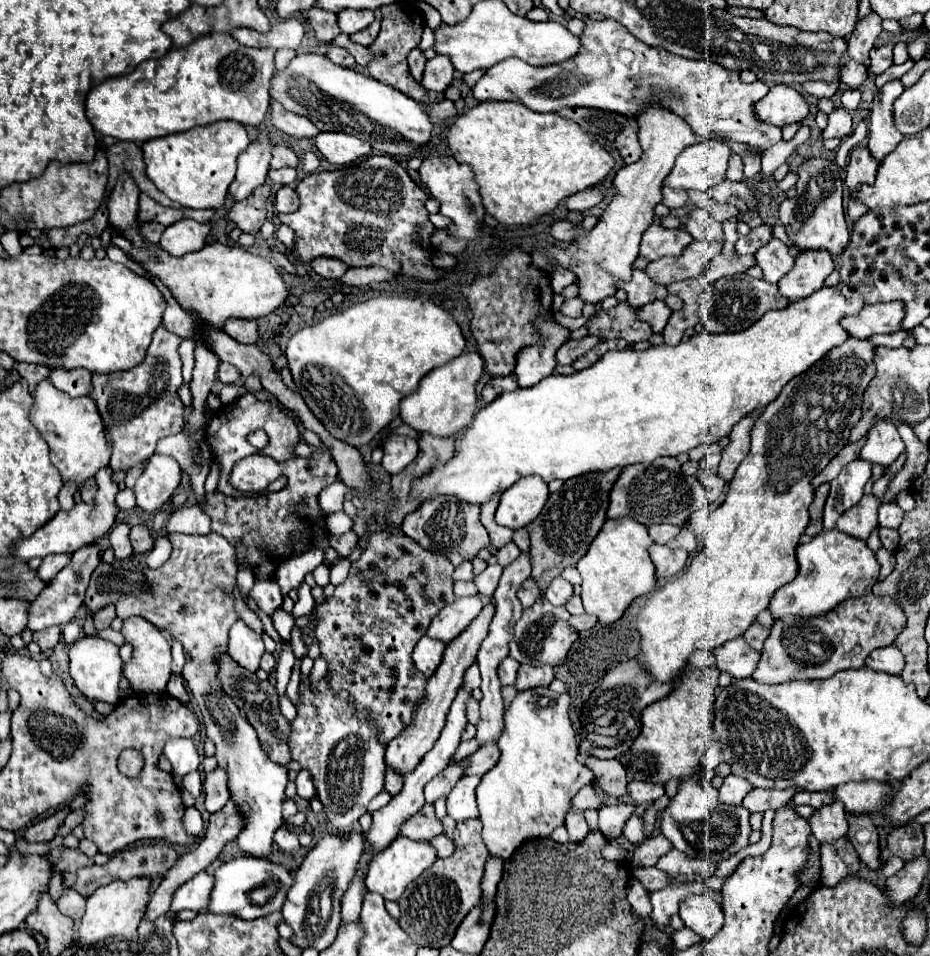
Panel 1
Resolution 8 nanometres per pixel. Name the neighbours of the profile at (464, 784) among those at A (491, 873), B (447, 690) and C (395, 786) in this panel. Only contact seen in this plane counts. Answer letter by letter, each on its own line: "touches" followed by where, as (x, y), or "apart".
A: apart
B: apart
C: apart

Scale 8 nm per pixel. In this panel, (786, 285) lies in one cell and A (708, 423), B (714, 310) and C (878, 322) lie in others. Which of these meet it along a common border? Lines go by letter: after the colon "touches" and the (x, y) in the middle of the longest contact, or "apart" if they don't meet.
A: touches (809, 295)
B: touches (781, 295)
C: apart

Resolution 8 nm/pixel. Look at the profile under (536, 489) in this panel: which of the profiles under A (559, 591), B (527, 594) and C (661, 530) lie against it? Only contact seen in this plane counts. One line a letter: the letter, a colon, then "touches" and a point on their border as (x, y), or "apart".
A: apart
B: apart
C: apart

